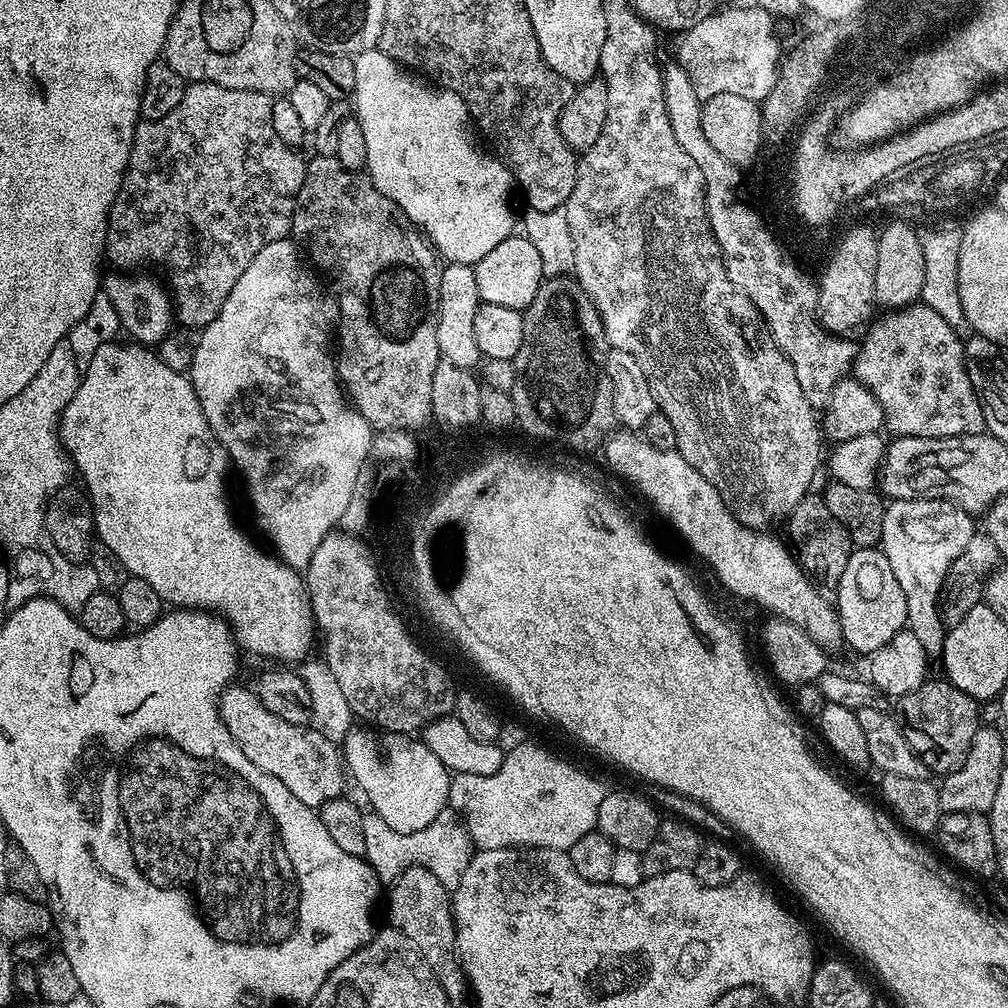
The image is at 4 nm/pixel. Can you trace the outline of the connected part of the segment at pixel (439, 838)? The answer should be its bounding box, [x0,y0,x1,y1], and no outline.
[364,807,466,877]

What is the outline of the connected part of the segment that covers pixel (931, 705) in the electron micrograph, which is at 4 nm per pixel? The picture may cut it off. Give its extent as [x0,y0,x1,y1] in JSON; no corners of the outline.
[898,678,982,778]

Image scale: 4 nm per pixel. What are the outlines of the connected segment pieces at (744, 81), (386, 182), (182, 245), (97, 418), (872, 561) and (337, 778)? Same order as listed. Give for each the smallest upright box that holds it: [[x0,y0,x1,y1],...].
[[677,6,783,103],[352,47,516,266],[106,82,306,330],[60,342,318,662],[834,547,908,652],[218,687,346,810]]

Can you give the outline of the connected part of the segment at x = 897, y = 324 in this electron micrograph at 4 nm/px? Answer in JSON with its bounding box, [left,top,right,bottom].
[854,302,985,440]

